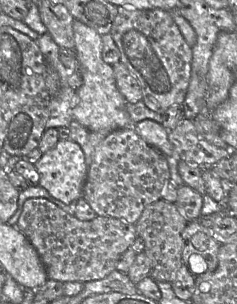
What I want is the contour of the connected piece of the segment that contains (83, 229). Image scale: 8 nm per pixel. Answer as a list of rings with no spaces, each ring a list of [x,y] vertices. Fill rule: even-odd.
[[[41,197],[25,201],[16,227],[36,249],[48,278],[63,283],[87,283],[105,278],[116,270],[120,256],[131,247],[138,236],[135,224],[98,215],[90,221],[81,221]]]

